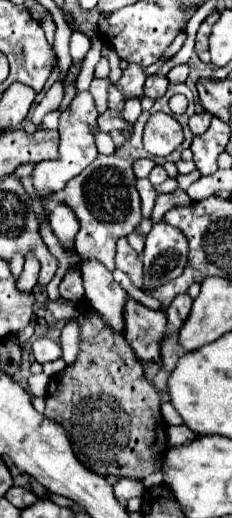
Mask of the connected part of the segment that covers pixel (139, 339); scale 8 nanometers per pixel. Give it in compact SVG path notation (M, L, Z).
M129 297L125 305L125 339L129 345L133 345L133 351L139 361L161 363L161 341L167 335L165 325L167 325L167 315L163 311L151 311Z

